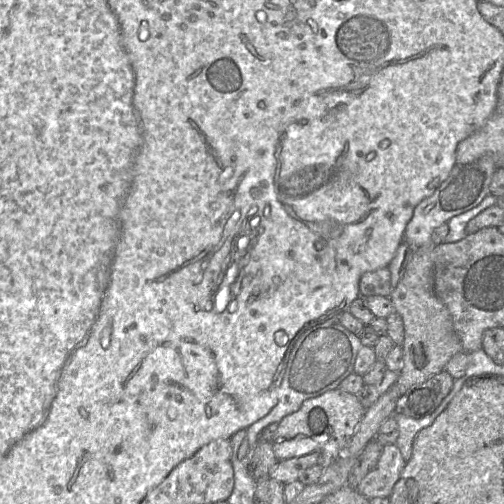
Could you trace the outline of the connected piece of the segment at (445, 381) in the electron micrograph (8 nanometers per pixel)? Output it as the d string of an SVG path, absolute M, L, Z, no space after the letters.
M444 370L435 374L426 381L413 386L401 396L394 412L414 419L431 415L452 390L454 380Z

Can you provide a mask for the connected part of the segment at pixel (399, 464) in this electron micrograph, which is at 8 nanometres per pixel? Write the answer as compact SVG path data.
M395 444L383 446L377 465L357 485L357 491L369 500L389 497L406 461Z

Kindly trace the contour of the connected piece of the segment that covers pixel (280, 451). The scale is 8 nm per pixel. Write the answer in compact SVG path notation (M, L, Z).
M339 388L329 390L305 400L297 411L282 418L270 443L279 460L318 452L317 464L327 468L343 453L365 412L357 395Z

